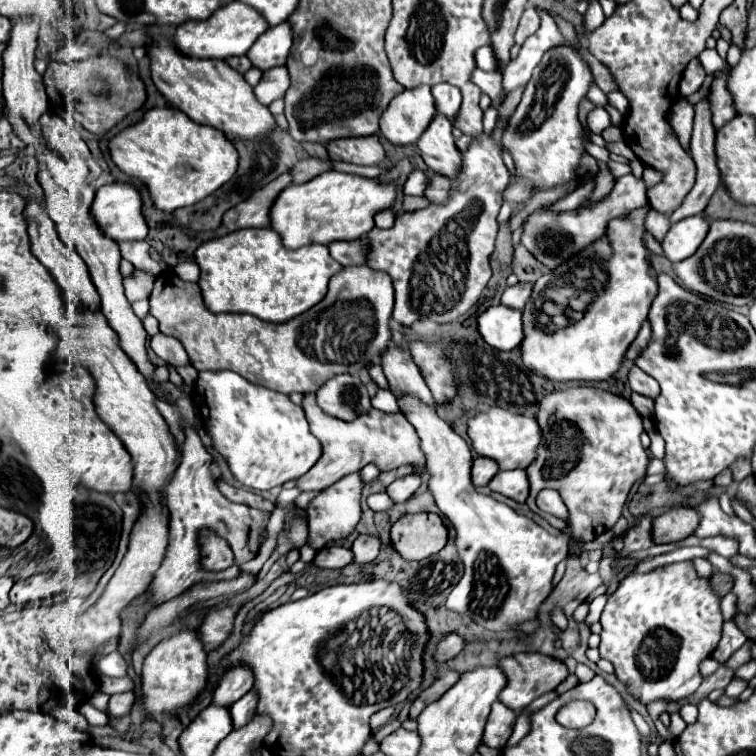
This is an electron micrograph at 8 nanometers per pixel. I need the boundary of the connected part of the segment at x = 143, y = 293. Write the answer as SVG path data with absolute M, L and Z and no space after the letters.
M134 269L134 273L124 279L124 289L126 289L128 301L132 303L132 301L148 297L148 293L152 291L152 283L154 283L154 275L152 273Z

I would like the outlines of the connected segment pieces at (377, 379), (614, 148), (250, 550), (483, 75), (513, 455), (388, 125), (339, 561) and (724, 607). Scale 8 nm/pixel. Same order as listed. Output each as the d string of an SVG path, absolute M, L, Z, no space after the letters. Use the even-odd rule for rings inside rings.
M372 365L368 373L370 373L372 381L374 381L374 383L376 383L380 389L388 389L388 391L390 391L388 379L386 379L386 375L384 375L384 371L382 371L382 367L380 367L380 365Z
M625 141L616 142L616 143L607 143L606 148L610 153L616 153L621 155L628 160L636 160L637 157L633 153L633 151L626 145Z
M182 421L182 427L184 427L186 441L180 447L180 451L182 451L180 465L178 465L172 481L166 485L166 505L170 511L168 547L166 547L162 565L154 573L150 587L148 587L148 593L146 593L146 605L150 605L150 609L156 609L158 605L162 605L166 601L176 599L178 595L188 591L192 585L236 579L240 573L238 565L256 557L256 553L260 549L260 543L258 543L260 533L264 531L264 527L270 519L270 513L262 513L262 511L252 509L248 505L232 503L220 493L218 483L210 473L212 457L206 451L198 431L188 421ZM204 527L212 529L214 533L218 533L220 537L224 537L230 543L234 557L236 557L236 563L232 567L228 567L226 571L208 573L208 571L198 567L198 557L200 557L200 553L198 553L198 531Z
M482 69L472 71L472 83L480 87L482 93L486 93L492 99L492 105L502 103L502 77L498 73L488 73Z
M490 407L486 413L478 413L468 421L468 435L478 455L492 457L500 469L526 469L536 459L536 449L542 441L540 425L536 417L514 415L502 407Z
M428 85L404 89L382 113L380 131L394 145L410 145L428 129L436 113L436 103Z
M328 545L322 547L316 557L314 557L314 565L316 567L326 567L326 569L342 569L348 563L352 563L354 553L342 545Z
M730 591L728 595L722 599L720 607L724 621L731 620L738 609L737 596L733 591Z

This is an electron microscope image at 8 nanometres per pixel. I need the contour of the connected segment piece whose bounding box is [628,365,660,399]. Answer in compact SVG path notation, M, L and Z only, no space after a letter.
M636 365L628 373L628 381L630 381L632 391L636 391L640 395L646 395L646 397L654 399L660 393L660 385L656 383L656 379L652 379L648 373L640 371Z

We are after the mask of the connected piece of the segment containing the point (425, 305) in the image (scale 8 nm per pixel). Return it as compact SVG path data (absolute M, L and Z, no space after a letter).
M498 119L492 135L476 137L470 147L464 151L464 177L454 181L456 187L450 193L448 205L430 205L426 209L414 213L400 213L392 229L374 227L368 233L372 239L372 253L368 255L368 267L382 269L392 277L396 303L394 303L394 319L402 325L412 325L420 319L432 319L436 323L448 323L464 315L482 295L488 279L490 279L490 253L494 251L494 239L498 233L498 213L502 207L502 191L508 187L510 173L502 161L504 145L502 133L508 125L508 119Z

